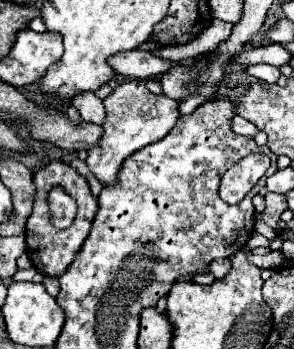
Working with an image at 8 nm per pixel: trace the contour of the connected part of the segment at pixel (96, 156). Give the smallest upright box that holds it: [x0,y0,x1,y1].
[86,80,180,188]

